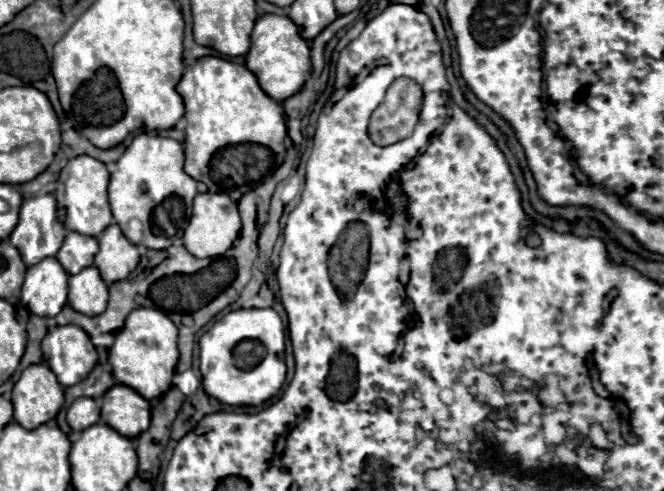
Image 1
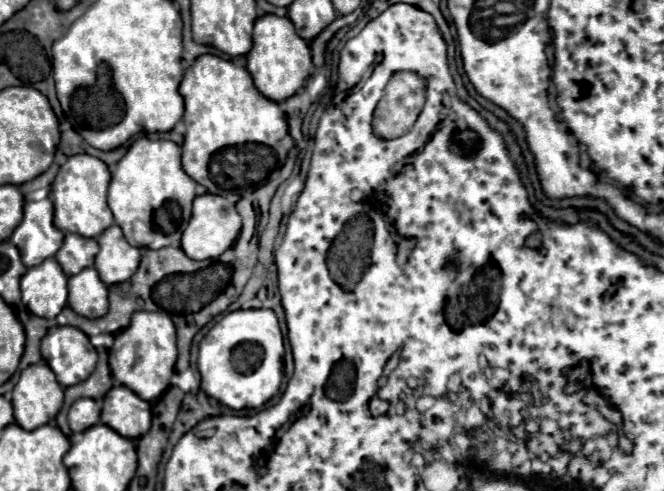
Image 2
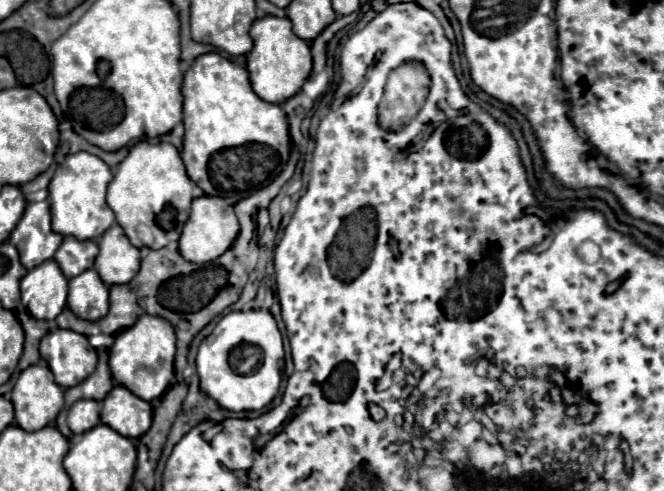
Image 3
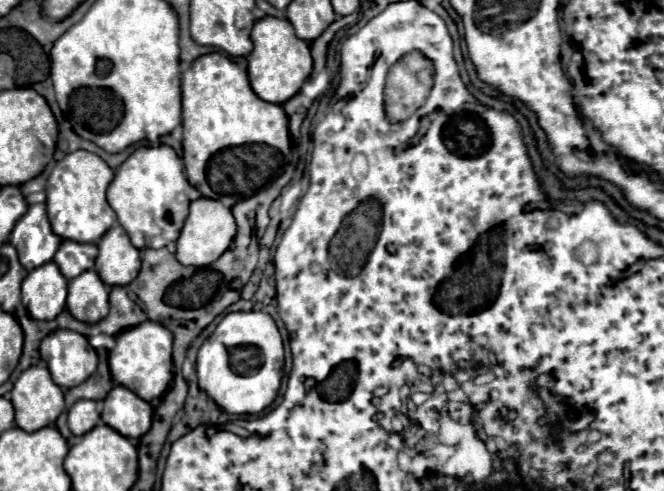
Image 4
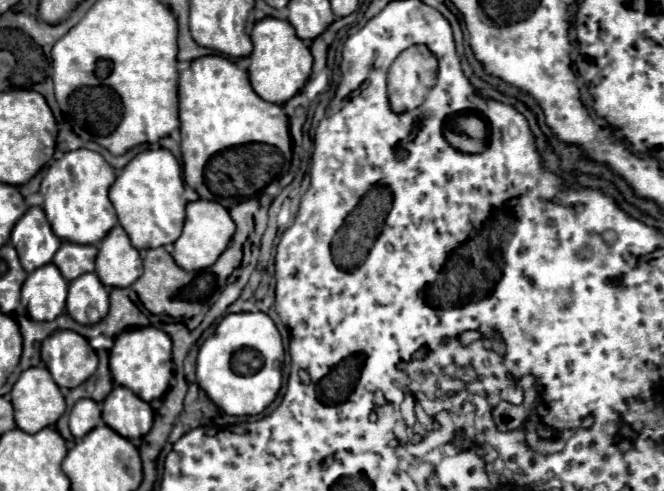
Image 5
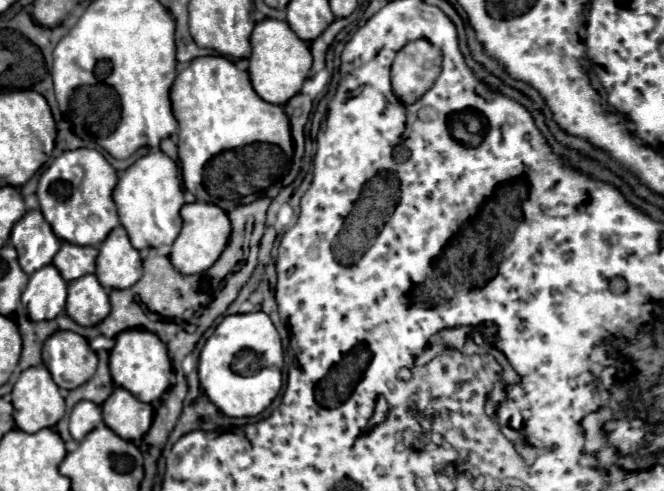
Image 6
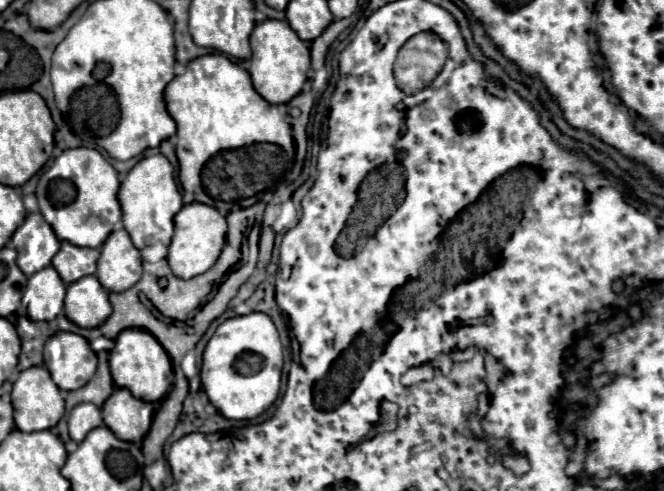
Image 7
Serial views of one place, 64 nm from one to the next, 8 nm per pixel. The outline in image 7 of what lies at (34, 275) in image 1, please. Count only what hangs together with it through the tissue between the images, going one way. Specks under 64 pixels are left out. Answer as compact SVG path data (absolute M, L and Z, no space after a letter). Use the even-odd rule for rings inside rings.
M46 266L28 278L22 303L30 320L54 320L64 308L64 296L66 284L52 266Z

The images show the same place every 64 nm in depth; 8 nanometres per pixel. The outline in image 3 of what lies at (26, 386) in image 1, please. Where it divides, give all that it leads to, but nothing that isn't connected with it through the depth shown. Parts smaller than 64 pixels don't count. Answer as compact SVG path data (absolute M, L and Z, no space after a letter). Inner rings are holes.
M34 364L34 366L28 366L20 374L18 382L14 384L12 404L14 404L14 410L16 410L16 424L20 428L24 428L26 432L34 432L34 430L40 430L48 424L54 424L58 412L64 406L64 392L54 382L54 376L52 376L52 372L46 364Z

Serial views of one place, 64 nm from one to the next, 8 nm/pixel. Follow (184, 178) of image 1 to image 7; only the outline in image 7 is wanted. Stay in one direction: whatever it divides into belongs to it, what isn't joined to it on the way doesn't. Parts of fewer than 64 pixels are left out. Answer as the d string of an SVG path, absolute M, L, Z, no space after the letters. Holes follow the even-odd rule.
M162 154L142 158L124 176L118 200L122 206L124 228L132 236L136 248L141 250L142 266L144 262L156 263L166 259L168 246L174 234L174 216L182 208L182 196L180 196L172 164Z

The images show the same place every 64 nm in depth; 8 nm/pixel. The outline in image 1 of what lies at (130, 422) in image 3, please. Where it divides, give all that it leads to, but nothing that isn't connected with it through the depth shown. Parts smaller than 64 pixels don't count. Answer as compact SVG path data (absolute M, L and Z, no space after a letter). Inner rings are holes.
M116 384L104 394L102 422L122 436L136 438L150 426L150 404L132 388Z

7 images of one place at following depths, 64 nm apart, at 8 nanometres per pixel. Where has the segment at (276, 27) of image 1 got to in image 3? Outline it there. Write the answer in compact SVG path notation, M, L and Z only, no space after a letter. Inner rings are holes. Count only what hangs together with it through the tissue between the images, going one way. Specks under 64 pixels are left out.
M264 16L252 24L250 36L254 40L254 48L248 54L248 74L254 92L274 104L286 102L290 96L294 96L304 80L312 72L312 56L310 56L310 46L306 40L300 40L292 32L292 22L288 18L276 18L276 16Z

